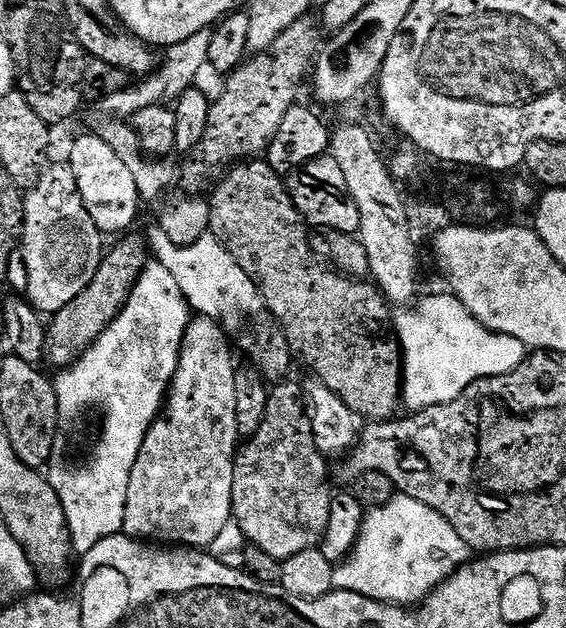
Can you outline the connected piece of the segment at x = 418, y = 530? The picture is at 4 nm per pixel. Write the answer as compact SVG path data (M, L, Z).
M395 493L382 507L365 512L353 551L332 573L335 588L380 603L404 608L417 605L459 567L471 562L472 551L436 509Z

